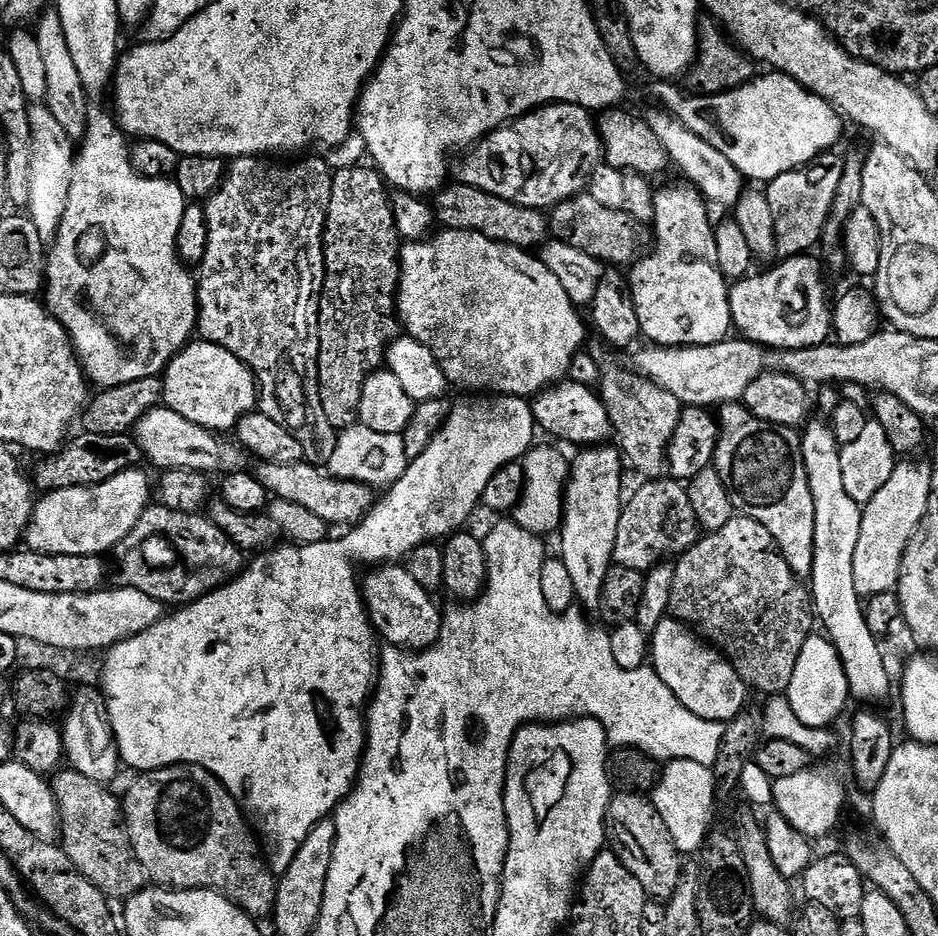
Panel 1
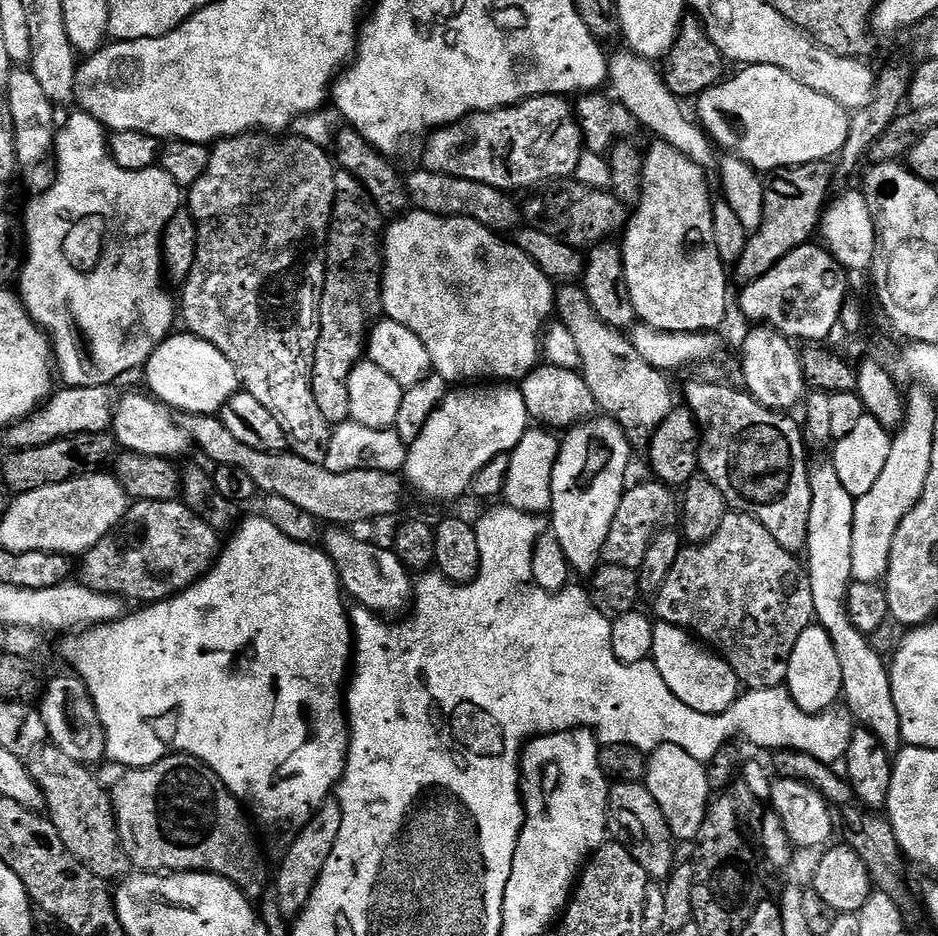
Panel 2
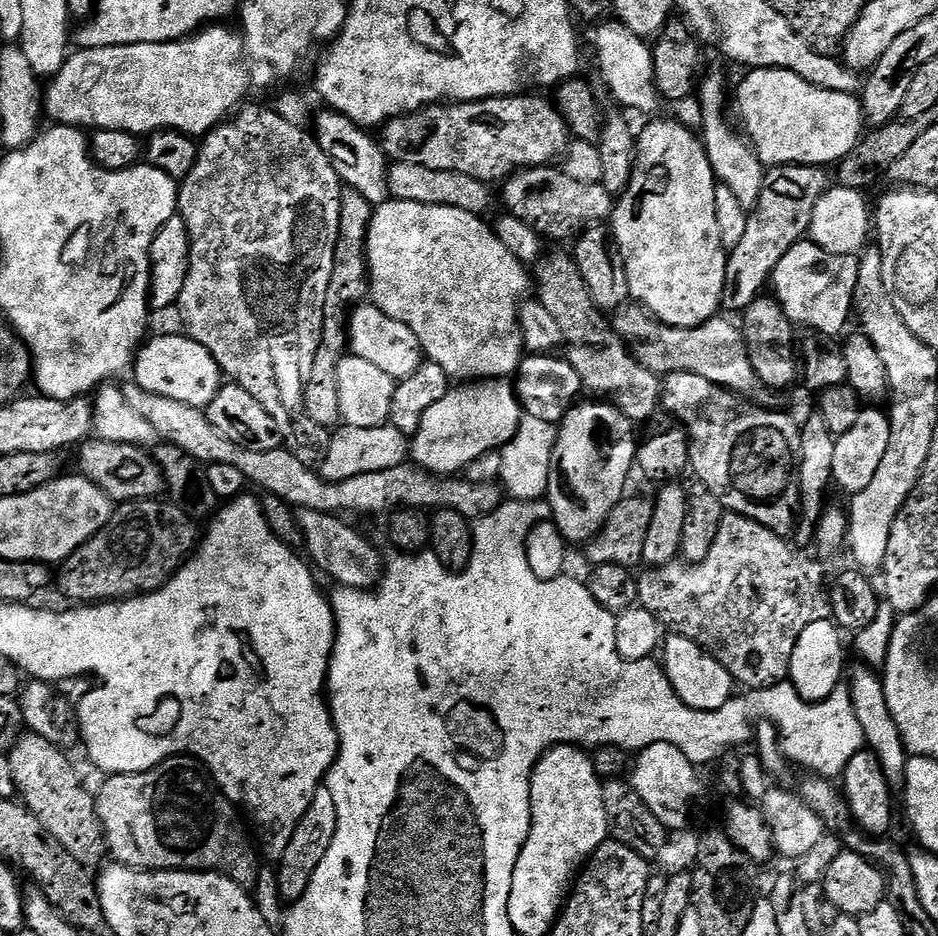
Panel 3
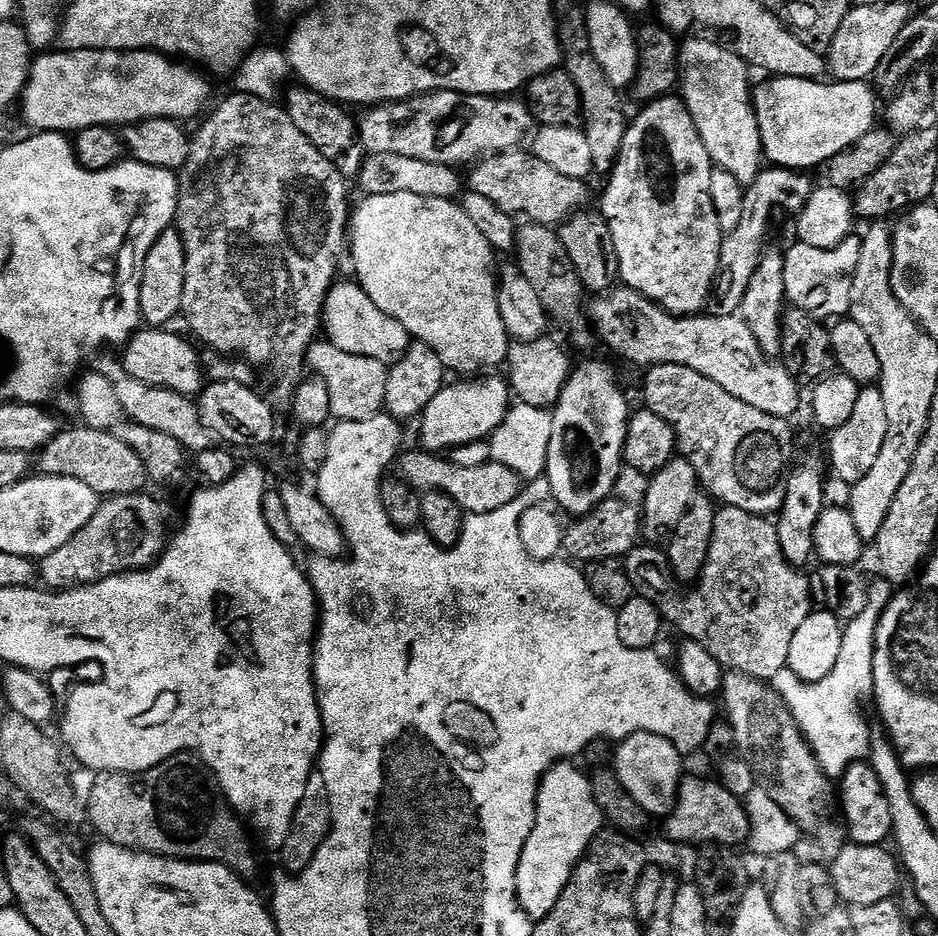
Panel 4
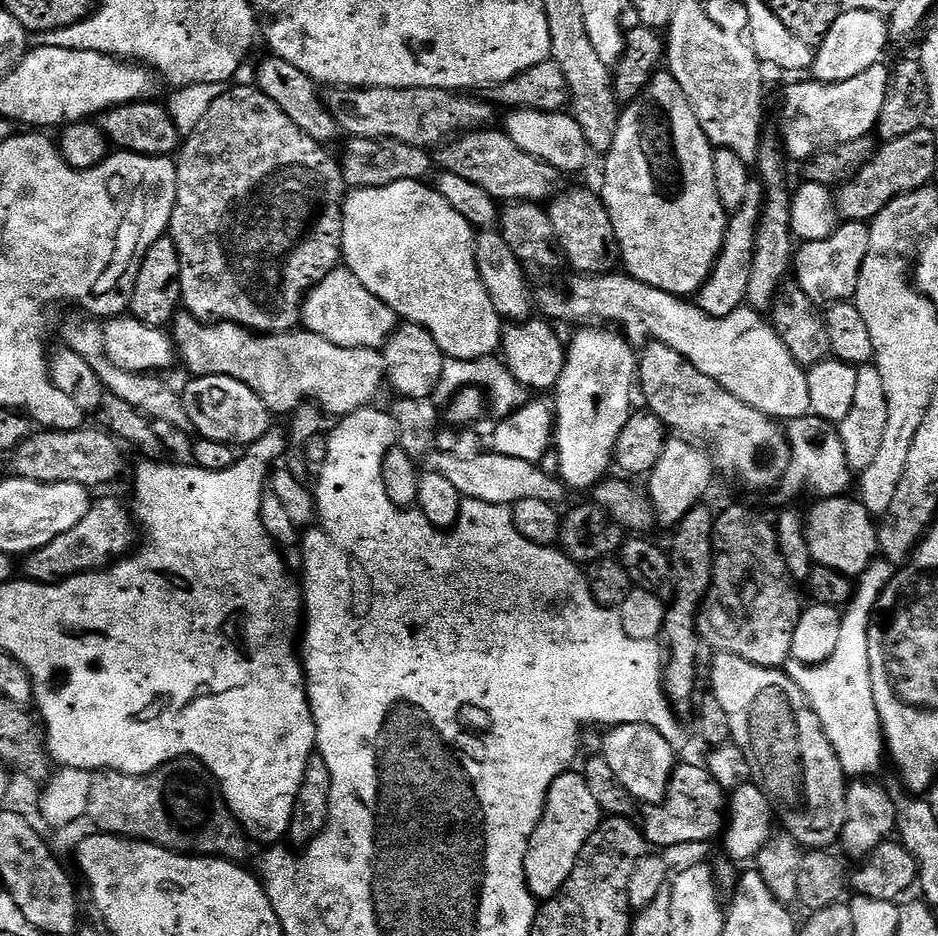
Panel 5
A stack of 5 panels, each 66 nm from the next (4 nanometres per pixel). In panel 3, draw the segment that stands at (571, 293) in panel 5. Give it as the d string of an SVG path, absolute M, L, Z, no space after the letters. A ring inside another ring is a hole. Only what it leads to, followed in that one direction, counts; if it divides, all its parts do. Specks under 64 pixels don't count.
M632 302L619 309L614 316L614 327L618 335L624 340L624 345L632 351L632 355L642 366L646 366L650 371L657 374L667 374L670 372L689 372L698 374L710 382L719 384L721 388L727 388L730 392L737 394L748 394L758 388L756 371L748 357L748 346L744 343L744 333L739 327L736 328L728 320L713 318L707 320L702 326L697 328L675 328L666 326L656 319L646 308L641 308L639 304Z

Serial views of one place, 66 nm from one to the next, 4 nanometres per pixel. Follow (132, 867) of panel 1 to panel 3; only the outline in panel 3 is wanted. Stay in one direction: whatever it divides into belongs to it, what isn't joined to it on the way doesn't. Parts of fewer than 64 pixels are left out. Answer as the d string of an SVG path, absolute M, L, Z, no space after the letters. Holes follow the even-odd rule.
M25 731L7 749L12 777L16 782L19 799L33 814L66 846L66 850L76 853L85 865L93 866L108 852L108 840L96 809L96 798L87 792L81 773L76 773L74 765L61 745L46 742L38 734Z

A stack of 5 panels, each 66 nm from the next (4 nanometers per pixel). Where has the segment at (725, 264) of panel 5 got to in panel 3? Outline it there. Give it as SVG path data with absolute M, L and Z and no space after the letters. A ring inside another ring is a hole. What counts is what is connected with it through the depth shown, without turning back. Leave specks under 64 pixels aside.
M781 164L772 166L765 171L764 189L758 198L756 207L751 209L746 222L746 235L738 246L728 252L728 265L726 266L726 282L724 283L724 298L722 301L725 309L736 314L743 313L765 291L766 285L771 281L772 271L786 258L786 250L790 250L801 240L808 236L808 227L814 218L814 206L818 206L818 198L827 192L830 187L830 176L823 167L810 164Z

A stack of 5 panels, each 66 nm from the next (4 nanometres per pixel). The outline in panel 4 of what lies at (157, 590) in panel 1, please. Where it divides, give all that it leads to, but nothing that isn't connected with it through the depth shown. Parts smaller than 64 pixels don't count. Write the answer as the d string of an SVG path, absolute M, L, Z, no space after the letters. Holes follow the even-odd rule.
M131 492L125 496L107 497L94 518L90 518L66 546L60 546L54 554L46 554L39 561L39 575L42 578L44 575L43 587L48 590L81 588L111 576L152 567L169 545L170 531L167 506L148 495Z

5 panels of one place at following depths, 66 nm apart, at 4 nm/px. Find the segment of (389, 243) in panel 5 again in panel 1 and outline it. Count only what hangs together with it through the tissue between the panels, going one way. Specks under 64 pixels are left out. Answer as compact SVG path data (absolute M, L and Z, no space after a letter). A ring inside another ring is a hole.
M444 228L440 230L440 233L438 232L425 239L405 243L401 247L400 285L396 291L396 310L403 331L431 350L434 358L440 361L444 377L452 386L457 384L460 388L477 388L475 391L480 394L532 398L543 392L545 388L561 383L567 377L570 362L575 358L576 353L585 347L585 344L584 324L580 321L578 314L580 312L572 303L569 294L562 288L558 278L531 251L491 240L483 236L481 232L458 230L457 228Z

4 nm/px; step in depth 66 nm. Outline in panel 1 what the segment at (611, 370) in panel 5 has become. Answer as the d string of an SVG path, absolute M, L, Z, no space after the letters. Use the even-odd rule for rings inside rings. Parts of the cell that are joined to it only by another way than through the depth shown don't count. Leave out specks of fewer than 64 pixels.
M588 446L580 452L570 464L568 473L568 487L564 490L564 518L558 529L560 536L559 559L563 560L566 571L570 573L570 579L574 582L574 594L577 601L585 609L599 609L602 598L602 582L606 582L606 574L614 566L612 555L614 554L614 541L618 539L618 518L622 507L622 495L620 487L624 484L624 472L626 464L622 459L619 447L612 446Z

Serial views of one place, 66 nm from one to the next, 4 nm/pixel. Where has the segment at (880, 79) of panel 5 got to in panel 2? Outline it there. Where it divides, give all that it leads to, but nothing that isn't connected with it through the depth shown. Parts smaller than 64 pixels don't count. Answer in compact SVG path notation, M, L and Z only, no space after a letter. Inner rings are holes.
M750 64L737 72L740 72L737 76L729 75L695 101L696 112L700 115L699 127L708 133L713 144L725 153L745 160L761 174L775 174L781 168L795 168L801 164L813 164L816 160L831 161L839 157L850 130L849 109L834 102L834 98L826 98L826 94L818 94L818 90L810 90L810 86L802 86L798 78L786 74L786 70L778 66Z

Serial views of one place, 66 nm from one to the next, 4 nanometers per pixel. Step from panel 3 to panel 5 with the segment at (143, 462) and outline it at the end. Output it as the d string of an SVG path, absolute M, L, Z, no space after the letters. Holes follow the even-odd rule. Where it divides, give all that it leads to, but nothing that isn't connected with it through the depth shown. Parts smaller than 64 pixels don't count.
M81 426L73 432L38 430L23 440L11 453L12 468L17 477L39 484L70 482L89 490L112 484L124 472L124 452L121 441L99 427Z

